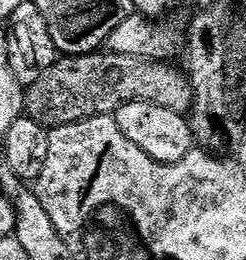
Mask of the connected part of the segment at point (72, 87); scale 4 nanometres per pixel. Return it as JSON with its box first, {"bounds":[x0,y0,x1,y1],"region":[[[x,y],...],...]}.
{"bounds":[24,51,194,127],"region":[[[97,51],[77,57],[61,56],[57,59],[50,67],[50,71],[46,71],[46,75],[42,75],[42,79],[38,79],[38,83],[27,86],[24,108],[27,116],[33,117],[39,125],[55,127],[78,123],[91,117],[107,117],[115,114],[116,110],[121,109],[126,103],[135,101],[158,103],[158,107],[170,107],[170,111],[188,115],[191,114],[194,104],[194,90],[187,72],[180,70],[179,73],[172,63],[147,61],[141,57],[118,55],[111,51]]]}

